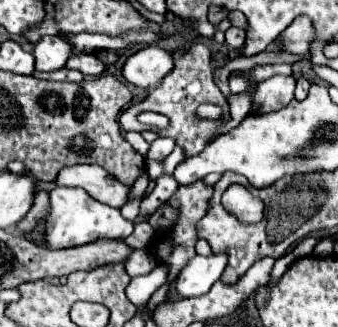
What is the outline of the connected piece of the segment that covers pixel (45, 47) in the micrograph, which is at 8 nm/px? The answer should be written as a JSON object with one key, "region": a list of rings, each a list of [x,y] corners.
{"region":[[[45,36],[35,46],[33,56],[37,60],[35,68],[39,72],[51,72],[51,70],[59,70],[67,64],[67,58],[71,56],[71,48],[59,36]]]}

